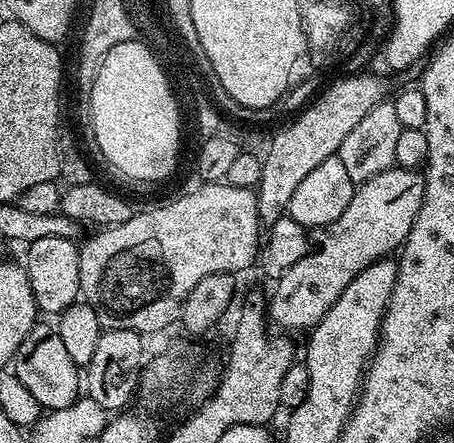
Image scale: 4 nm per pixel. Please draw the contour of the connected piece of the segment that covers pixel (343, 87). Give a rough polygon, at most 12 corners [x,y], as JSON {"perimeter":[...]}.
{"perimeter":[[382,79],[327,86],[272,140],[256,187],[265,227],[302,179],[383,103]]}

